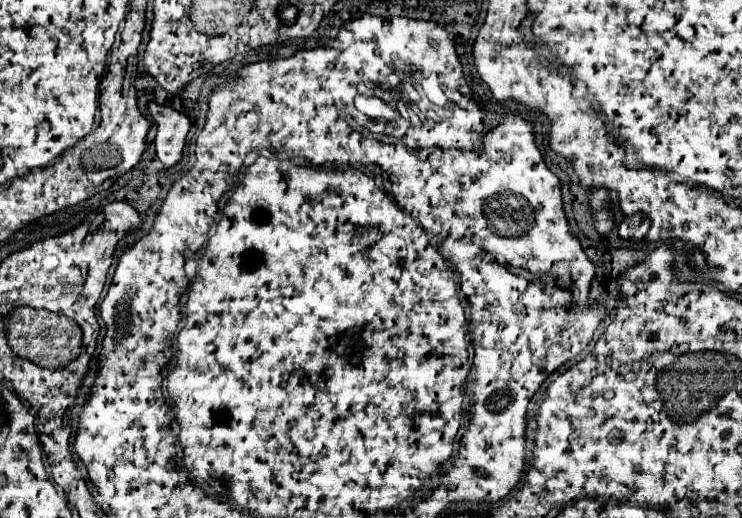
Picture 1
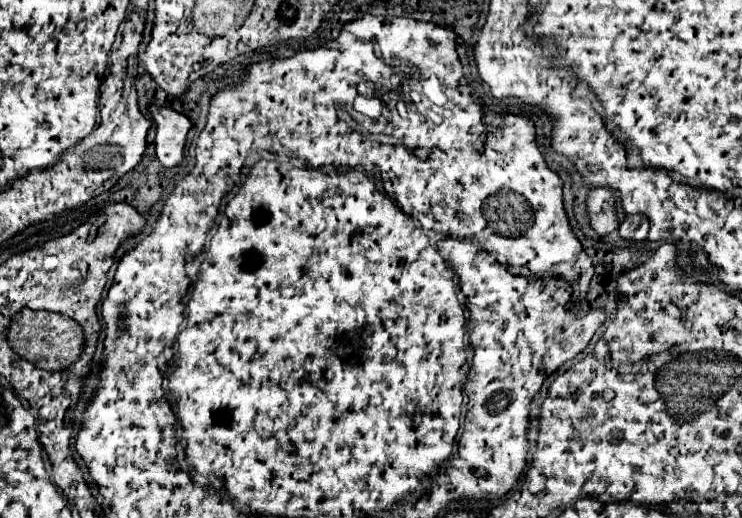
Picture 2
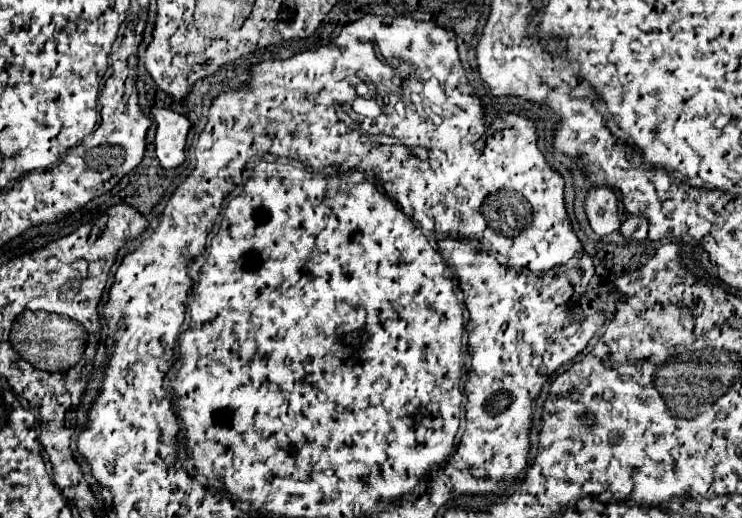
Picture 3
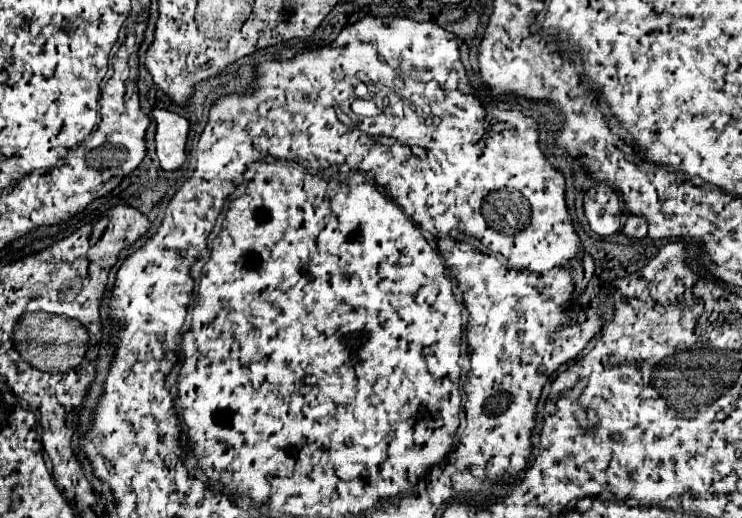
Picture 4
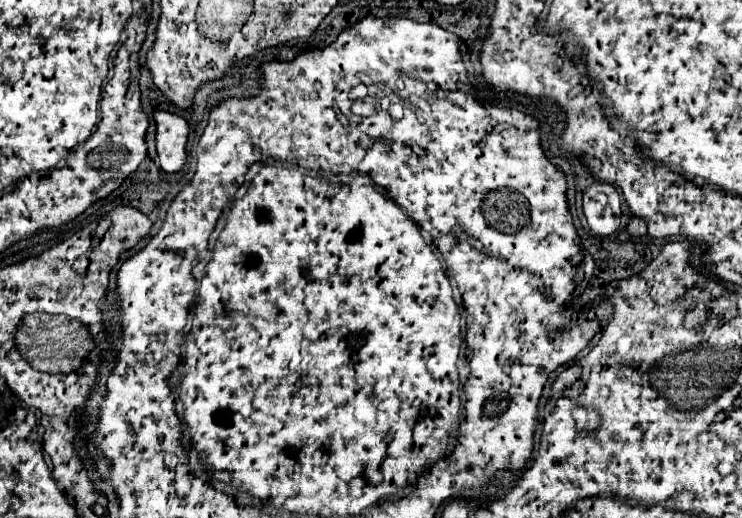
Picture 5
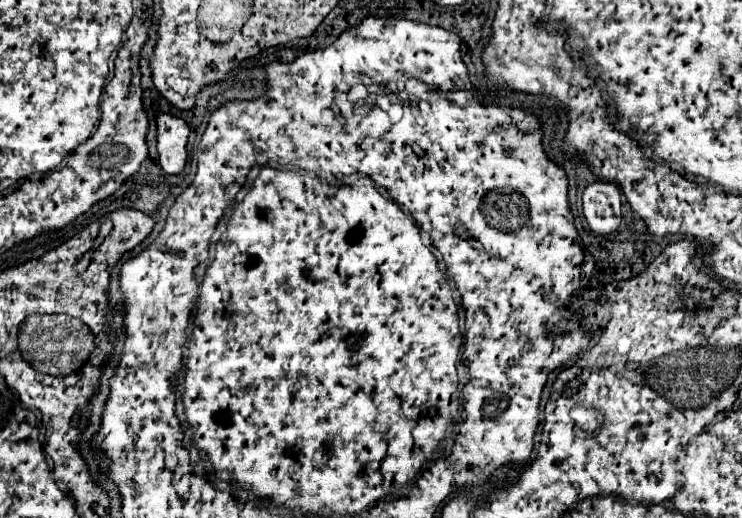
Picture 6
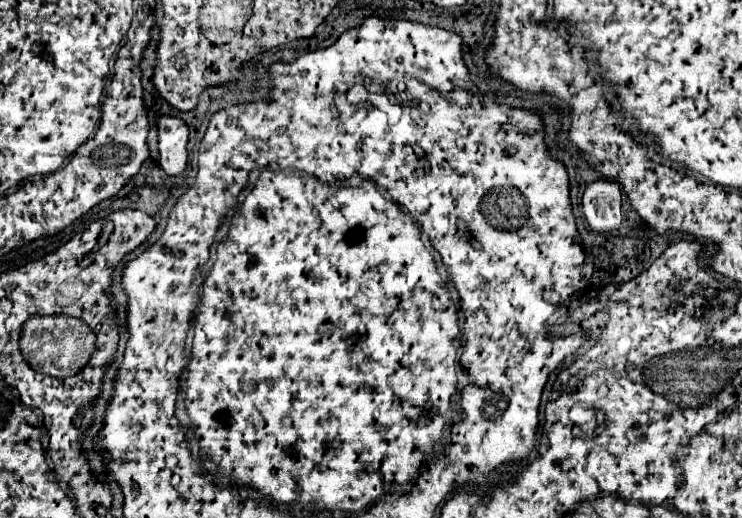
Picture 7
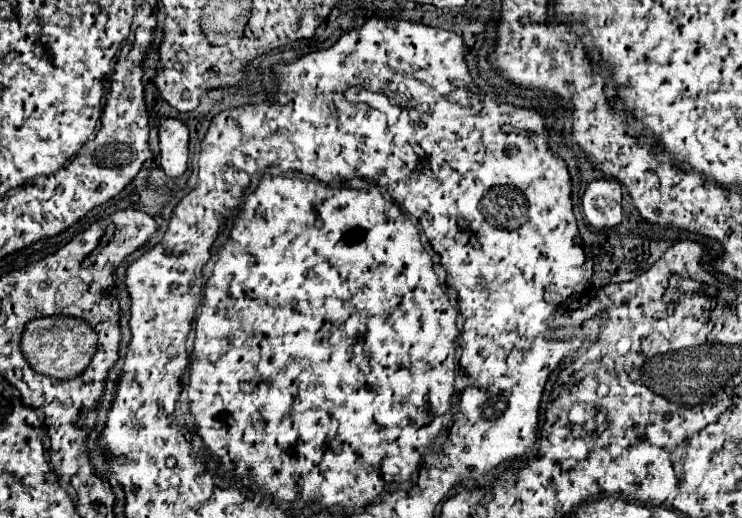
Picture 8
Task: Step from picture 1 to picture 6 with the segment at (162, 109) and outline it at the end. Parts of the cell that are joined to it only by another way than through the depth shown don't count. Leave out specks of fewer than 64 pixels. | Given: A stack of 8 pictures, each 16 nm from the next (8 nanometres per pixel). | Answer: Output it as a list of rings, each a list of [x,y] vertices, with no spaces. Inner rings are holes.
[[[158,114],[158,154],[160,166],[166,174],[180,174],[186,166],[188,152],[188,124],[172,114]]]

